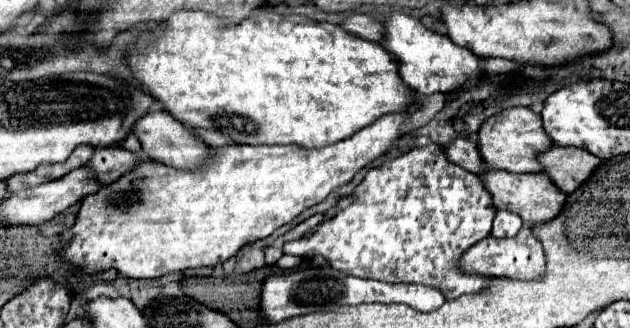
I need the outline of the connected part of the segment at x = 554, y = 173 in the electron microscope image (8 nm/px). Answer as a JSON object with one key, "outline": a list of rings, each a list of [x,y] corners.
{"outline":[[[557,147],[539,155],[539,161],[545,167],[545,173],[555,181],[563,193],[573,193],[581,183],[585,183],[597,167],[603,165],[599,157],[593,157],[585,149],[577,147]]]}

